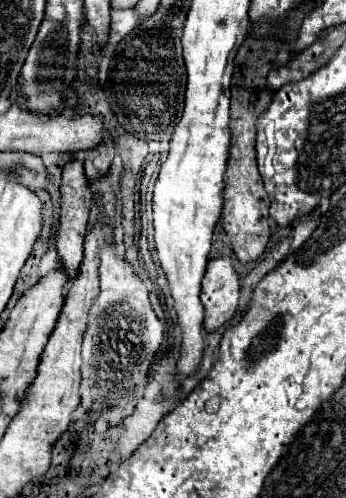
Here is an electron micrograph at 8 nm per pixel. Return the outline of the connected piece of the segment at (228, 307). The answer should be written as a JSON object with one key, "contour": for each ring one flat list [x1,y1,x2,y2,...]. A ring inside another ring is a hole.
{"contour":[[228,257,208,263,200,301,204,305,204,329,208,333,220,329,234,317,240,297,240,281]]}

